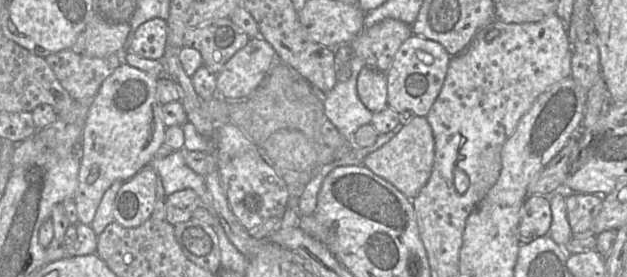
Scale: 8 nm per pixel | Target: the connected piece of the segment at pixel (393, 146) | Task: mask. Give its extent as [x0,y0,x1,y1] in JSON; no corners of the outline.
[363,116,435,200]

